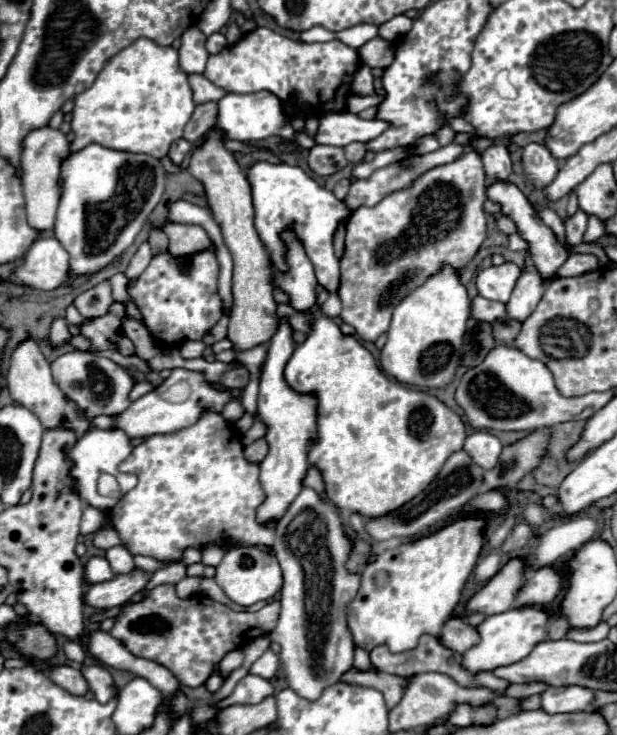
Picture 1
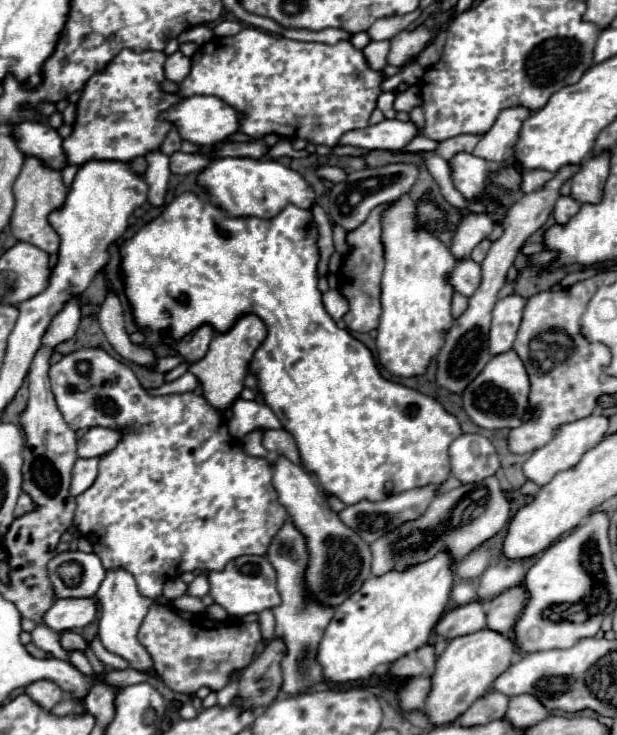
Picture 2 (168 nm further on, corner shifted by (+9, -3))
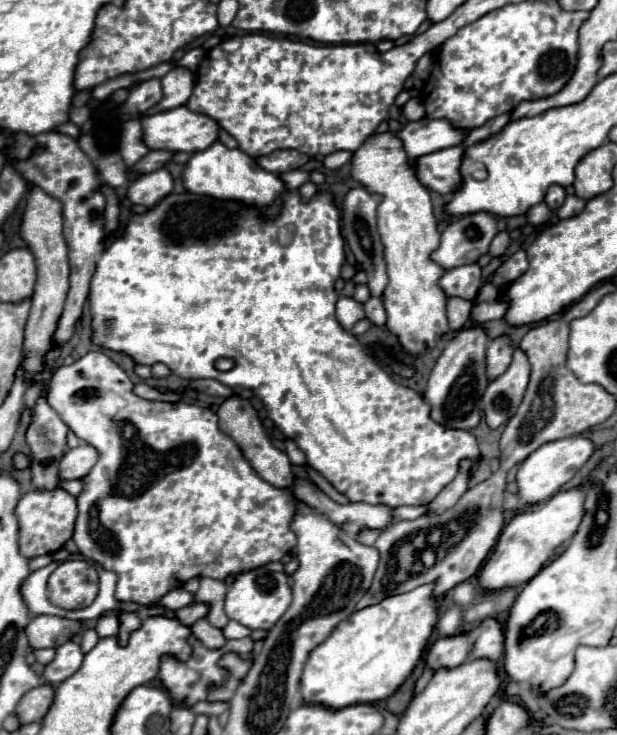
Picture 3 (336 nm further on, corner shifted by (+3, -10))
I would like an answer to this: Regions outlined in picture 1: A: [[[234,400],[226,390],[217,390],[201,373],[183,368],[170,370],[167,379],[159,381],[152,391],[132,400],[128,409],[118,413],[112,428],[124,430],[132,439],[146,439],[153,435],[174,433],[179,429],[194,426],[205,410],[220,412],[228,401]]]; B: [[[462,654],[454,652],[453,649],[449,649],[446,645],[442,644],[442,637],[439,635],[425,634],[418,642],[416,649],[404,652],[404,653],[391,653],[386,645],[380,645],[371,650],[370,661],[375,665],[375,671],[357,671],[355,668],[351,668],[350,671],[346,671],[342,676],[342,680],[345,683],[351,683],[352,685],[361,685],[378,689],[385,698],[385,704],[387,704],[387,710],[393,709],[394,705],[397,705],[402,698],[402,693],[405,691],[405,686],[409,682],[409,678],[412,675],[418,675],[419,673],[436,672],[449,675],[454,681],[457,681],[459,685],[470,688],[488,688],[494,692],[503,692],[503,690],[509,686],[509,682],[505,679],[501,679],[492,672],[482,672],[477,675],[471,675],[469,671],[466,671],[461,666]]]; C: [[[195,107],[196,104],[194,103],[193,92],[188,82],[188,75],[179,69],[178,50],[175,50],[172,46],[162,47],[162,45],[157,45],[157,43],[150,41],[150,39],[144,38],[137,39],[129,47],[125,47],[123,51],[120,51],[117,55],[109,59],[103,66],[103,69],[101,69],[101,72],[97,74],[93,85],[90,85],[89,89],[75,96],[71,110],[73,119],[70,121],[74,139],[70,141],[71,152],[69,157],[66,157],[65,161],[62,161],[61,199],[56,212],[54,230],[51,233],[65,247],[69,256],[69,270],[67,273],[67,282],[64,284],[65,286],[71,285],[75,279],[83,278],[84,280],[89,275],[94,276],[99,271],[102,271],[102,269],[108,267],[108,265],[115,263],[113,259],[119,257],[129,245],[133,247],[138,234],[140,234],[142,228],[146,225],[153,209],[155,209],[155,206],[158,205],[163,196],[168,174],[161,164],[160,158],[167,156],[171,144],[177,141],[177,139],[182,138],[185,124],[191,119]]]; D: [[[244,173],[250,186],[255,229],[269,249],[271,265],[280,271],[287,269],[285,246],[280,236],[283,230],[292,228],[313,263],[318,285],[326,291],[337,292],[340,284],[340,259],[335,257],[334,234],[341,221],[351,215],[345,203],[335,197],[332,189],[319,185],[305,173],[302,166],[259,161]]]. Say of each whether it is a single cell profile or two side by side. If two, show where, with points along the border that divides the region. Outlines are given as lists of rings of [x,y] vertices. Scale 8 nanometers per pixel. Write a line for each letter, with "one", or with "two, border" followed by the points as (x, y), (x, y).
A: one
B: two, border (376, 670), (392, 674), (408, 678)
C: two, border (71, 151), (79, 150), (87, 144), (96, 142), (109, 148), (148, 154), (159, 159)
D: one

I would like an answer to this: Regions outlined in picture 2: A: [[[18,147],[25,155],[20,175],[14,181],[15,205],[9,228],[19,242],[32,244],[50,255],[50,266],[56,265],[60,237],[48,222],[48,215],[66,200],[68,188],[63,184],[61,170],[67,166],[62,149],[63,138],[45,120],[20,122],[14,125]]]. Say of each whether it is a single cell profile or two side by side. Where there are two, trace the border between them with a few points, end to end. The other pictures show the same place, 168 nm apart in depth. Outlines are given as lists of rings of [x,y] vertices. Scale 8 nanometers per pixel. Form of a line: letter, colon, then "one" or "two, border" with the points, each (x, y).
A: two, border (25, 155), (35, 155), (45, 163), (60, 170)

